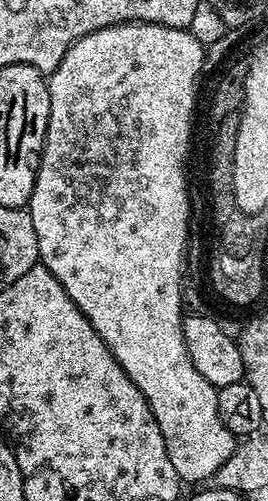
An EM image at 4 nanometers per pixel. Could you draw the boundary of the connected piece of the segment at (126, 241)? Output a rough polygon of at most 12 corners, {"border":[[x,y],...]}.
{"border":[[116,24],[47,76],[40,263],[175,474],[239,443],[177,293],[207,48]]}

